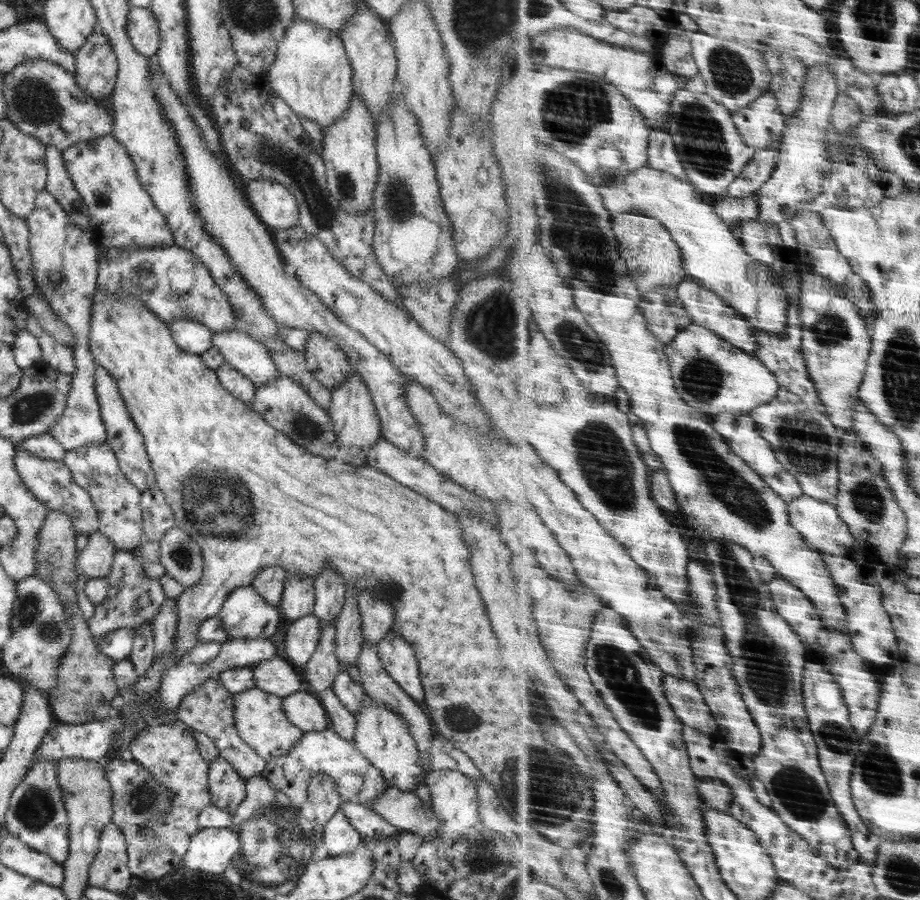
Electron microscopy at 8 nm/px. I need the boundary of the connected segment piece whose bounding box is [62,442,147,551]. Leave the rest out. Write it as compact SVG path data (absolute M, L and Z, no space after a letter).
M104 442L66 451L62 460L76 484L88 492L99 518L98 532L109 538L117 549L130 551L147 542L142 527L141 492L125 477L116 455Z

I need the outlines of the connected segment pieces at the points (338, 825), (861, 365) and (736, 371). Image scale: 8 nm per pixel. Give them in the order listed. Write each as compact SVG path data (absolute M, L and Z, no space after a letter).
M340 809L324 825L324 849L329 857L350 855L361 845L362 838Z
M810 270L804 271L801 279L799 308L803 324L803 353L810 375L825 408L828 408L826 414L843 432L852 430L856 425L860 388L867 379L868 364L875 351L873 335L858 305L838 292L831 279Z
M692 324L692 328L681 332L667 346L667 356L674 368L680 396L684 396L688 404L706 414L750 414L760 404L775 400L782 388L775 372L753 353L738 348L732 341L700 324Z

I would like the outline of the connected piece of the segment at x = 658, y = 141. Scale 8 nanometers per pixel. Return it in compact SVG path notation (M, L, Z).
M654 128L651 134L648 165L661 171L675 173L676 176L688 181L687 168L676 147L675 137L670 130Z

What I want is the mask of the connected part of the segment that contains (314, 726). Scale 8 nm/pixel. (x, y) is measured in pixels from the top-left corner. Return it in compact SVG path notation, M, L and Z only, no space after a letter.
M306 688L285 696L282 699L282 708L288 720L304 733L320 732L329 724L328 715L321 700Z

